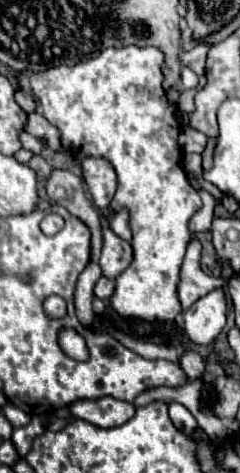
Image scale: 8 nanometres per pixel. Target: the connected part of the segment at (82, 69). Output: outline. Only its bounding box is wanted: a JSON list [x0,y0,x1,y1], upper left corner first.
[31,48,201,322]

